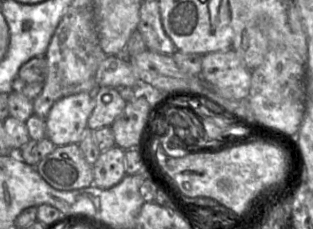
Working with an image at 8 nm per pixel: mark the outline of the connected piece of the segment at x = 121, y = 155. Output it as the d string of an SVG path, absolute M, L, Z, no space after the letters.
M116 145L101 152L93 164L93 185L101 189L109 189L122 180L126 175L125 152Z

